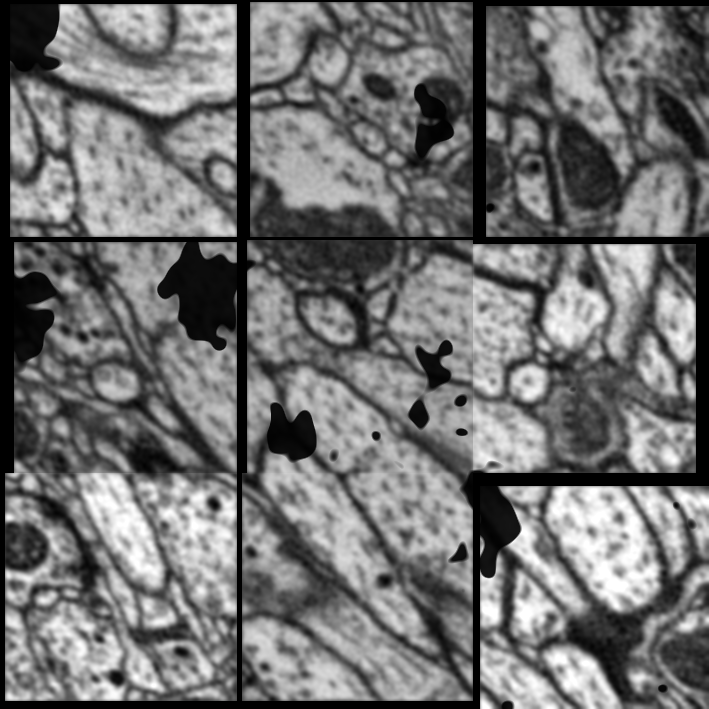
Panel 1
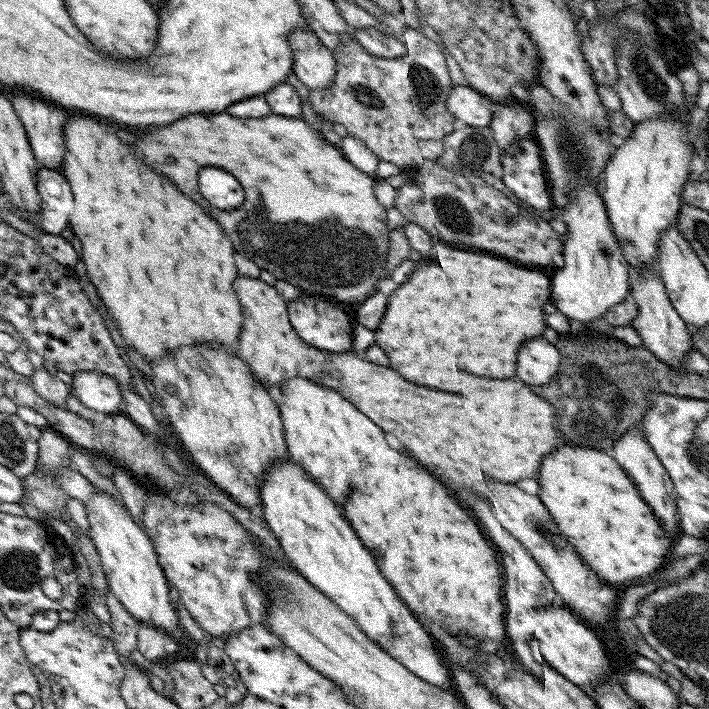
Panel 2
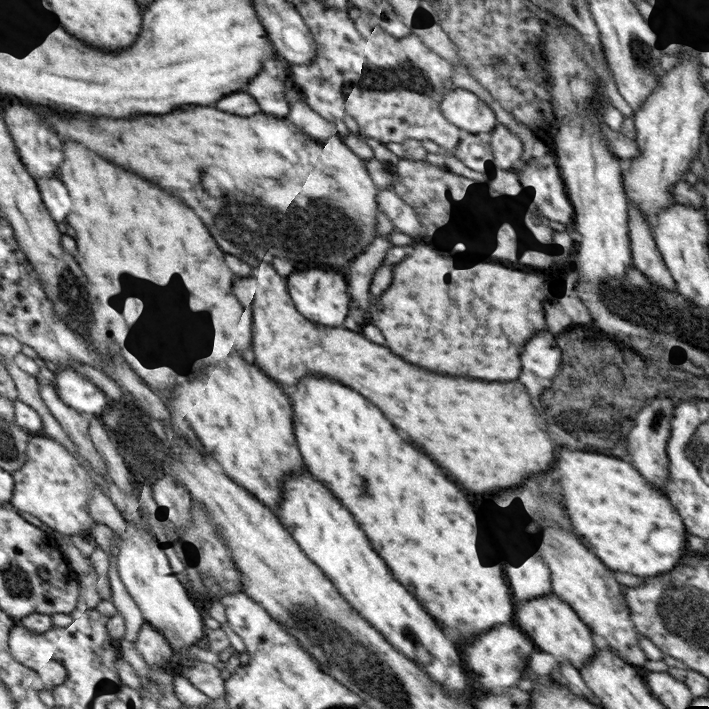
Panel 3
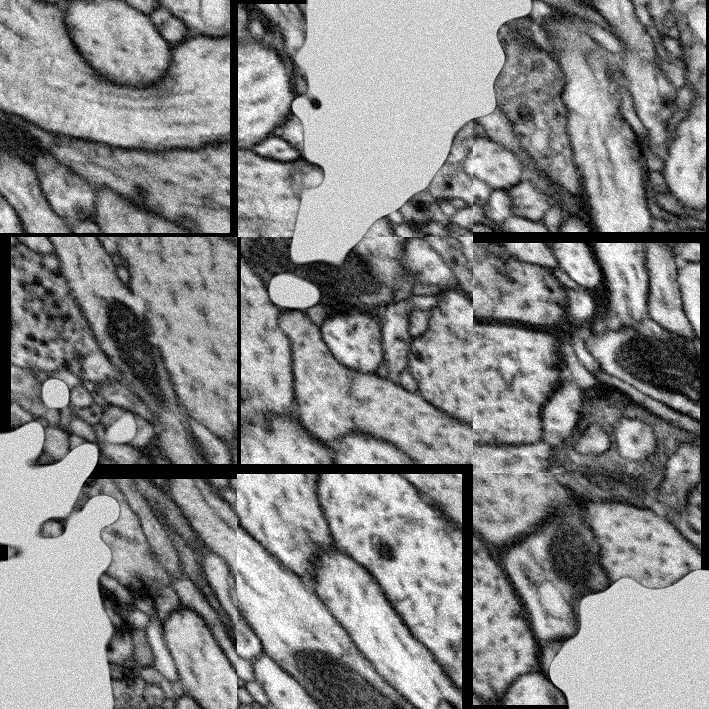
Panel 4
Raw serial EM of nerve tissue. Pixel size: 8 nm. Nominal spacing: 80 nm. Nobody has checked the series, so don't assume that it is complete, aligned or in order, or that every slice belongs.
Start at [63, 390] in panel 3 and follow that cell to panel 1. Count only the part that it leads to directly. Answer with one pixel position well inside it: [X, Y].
[115, 382]

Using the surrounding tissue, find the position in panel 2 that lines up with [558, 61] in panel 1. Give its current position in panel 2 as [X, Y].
[543, 43]

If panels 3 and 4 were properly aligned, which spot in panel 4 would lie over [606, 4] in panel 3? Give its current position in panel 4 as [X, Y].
[633, 55]

